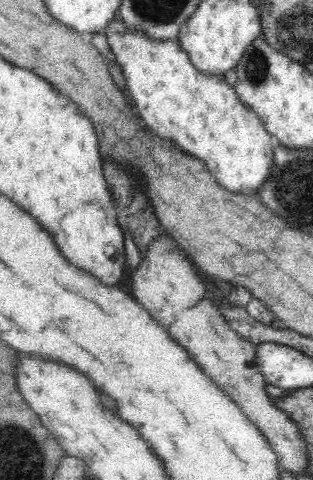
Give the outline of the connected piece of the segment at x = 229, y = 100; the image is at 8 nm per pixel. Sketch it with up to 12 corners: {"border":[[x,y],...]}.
{"border":[[104,32],[136,111],[204,161],[255,195],[271,136],[223,75],[178,41]]}

